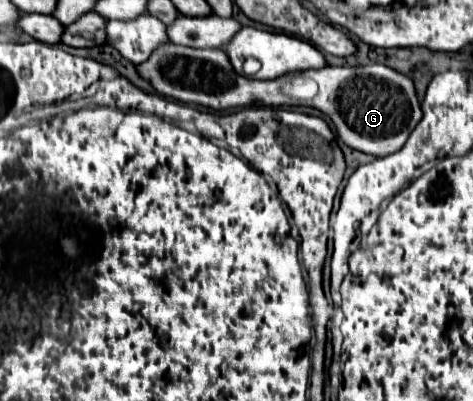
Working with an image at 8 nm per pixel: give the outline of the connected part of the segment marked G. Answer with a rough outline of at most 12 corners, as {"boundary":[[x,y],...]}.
{"boundary":[[381,63],[305,71],[357,151],[395,153],[421,121],[413,81]]}

